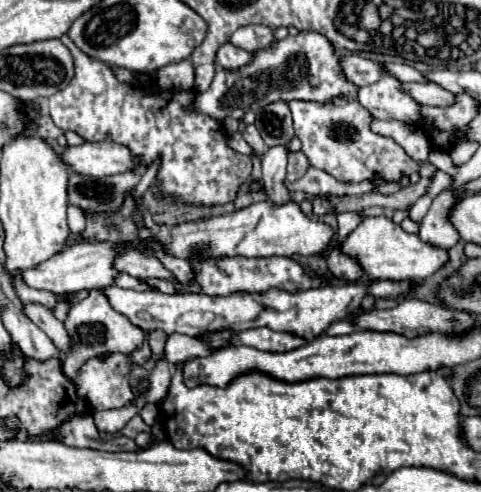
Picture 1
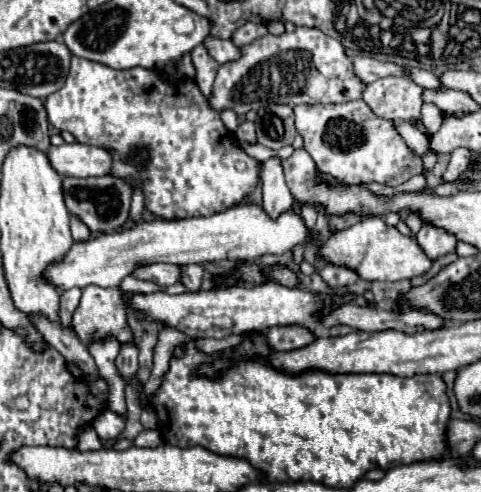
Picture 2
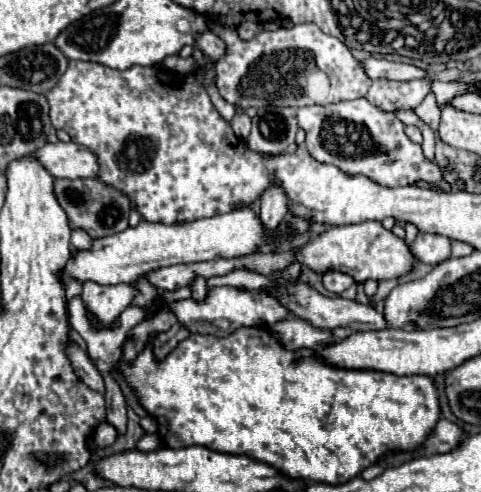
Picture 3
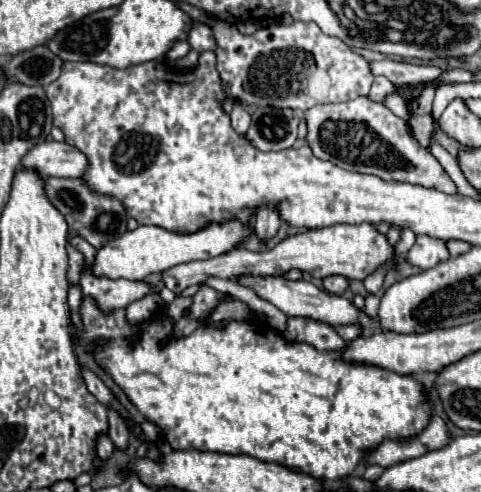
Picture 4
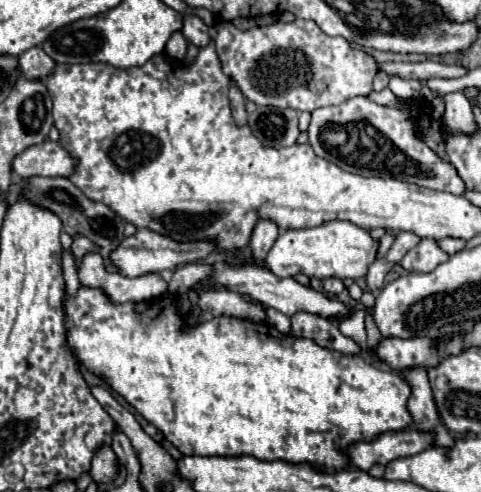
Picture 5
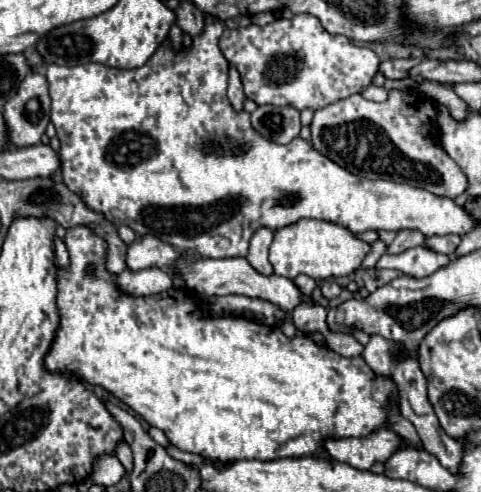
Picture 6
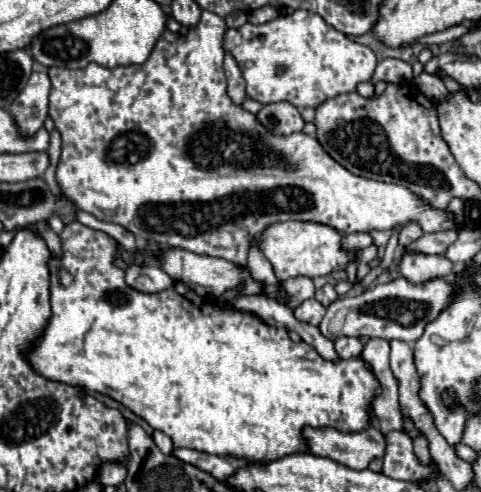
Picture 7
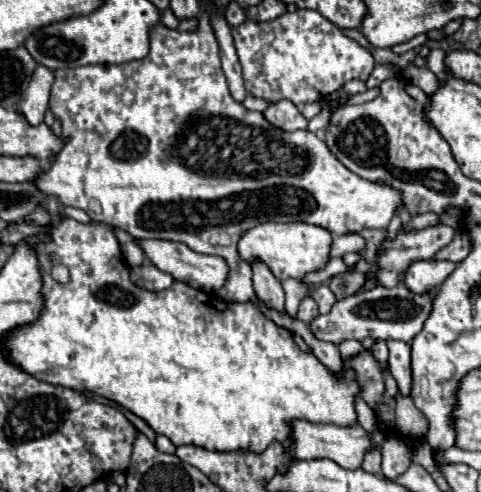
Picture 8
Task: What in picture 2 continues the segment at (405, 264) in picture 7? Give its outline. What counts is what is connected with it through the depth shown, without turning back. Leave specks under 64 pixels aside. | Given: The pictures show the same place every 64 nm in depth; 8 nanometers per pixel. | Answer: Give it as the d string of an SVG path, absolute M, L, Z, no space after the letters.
M422 224L420 232L416 234L416 240L432 260L452 252L458 244L456 236L452 236L450 232L444 232L444 228L436 228L434 224Z

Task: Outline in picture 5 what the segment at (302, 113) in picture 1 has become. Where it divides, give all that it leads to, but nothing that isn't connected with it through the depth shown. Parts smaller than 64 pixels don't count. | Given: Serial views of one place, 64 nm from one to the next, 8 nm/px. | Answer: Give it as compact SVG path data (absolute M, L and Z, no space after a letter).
M356 96L338 106L324 106L312 112L308 128L310 146L316 156L338 164L342 170L360 176L396 178L410 184L420 184L430 190L462 194L464 182L456 174L456 168L442 162L416 134L414 124L422 110L414 102L402 100L402 108L380 106L366 96Z

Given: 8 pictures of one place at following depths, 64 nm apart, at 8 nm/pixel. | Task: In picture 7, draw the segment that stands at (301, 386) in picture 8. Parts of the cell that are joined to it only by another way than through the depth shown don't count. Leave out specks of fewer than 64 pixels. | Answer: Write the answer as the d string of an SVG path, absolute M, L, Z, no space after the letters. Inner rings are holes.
M72 222L66 224L62 234L62 250L64 256L62 260L52 258L50 260L50 272L52 272L52 318L44 330L44 336L38 338L38 342L34 344L34 350L30 352L30 364L32 368L42 374L48 380L58 380L64 384L72 384L78 386L82 390L94 390L94 392L102 392L114 400L118 400L120 404L124 404L126 408L130 408L134 414L138 414L140 418L144 418L154 430L162 430L166 436L172 438L174 448L192 448L198 452L208 452L214 456L236 456L236 458L246 458L246 460L254 460L254 462L272 462L278 458L284 458L288 454L298 454L298 452L306 452L308 444L304 440L302 430L306 426L312 428L336 428L340 432L362 432L370 428L370 420L374 418L372 412L372 402L376 396L382 394L382 386L378 382L378 378L374 376L374 372L370 372L364 364L362 358L352 358L352 360L326 360L322 358L310 344L306 344L304 340L300 342L292 342L288 332L284 328L276 328L276 326L268 326L264 324L260 318L256 318L254 314L248 312L238 312L234 308L218 308L214 302L200 298L196 292L192 292L186 284L174 282L172 288L156 292L156 294L142 294L138 290L132 290L124 284L124 272L120 268L114 266L114 250L116 250L116 240L110 238L104 232L92 230L80 222ZM66 268L72 274L72 284L70 286L62 286L60 278L58 278L58 270Z

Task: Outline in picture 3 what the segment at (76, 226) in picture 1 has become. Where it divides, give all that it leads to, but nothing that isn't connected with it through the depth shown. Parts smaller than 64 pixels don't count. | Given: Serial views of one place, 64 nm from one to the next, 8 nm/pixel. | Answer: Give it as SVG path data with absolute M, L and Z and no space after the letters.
M74 228L72 230L72 246L76 250L84 250L84 248L90 248L92 244L92 238L88 236L88 232L84 232L82 228Z

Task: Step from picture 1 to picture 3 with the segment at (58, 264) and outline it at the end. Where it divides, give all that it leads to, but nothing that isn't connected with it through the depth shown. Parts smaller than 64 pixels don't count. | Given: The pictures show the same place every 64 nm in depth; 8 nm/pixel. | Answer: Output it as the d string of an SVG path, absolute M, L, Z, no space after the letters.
M236 208L232 212L214 216L214 218L202 218L194 222L184 224L152 224L146 220L140 220L136 228L128 226L124 232L118 232L116 236L104 236L100 240L94 240L90 250L74 250L70 254L68 264L62 268L62 280L78 280L80 284L92 280L96 284L122 284L122 282L136 282L140 276L172 264L194 264L194 262L206 262L206 260L218 260L218 258L236 258L236 256L252 256L262 246L276 244L286 238L294 238L296 230L286 224L284 230L268 230L264 228L260 216L250 208Z

